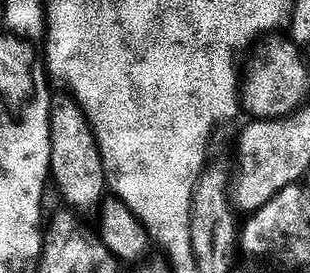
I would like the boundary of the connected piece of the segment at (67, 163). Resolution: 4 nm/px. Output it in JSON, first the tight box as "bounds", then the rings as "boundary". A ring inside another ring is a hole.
{"bounds":[49,95,107,213],"boundary":[[[58,95],[53,101],[51,166],[49,167],[51,180],[54,185],[57,183],[62,198],[74,208],[70,208],[74,213],[96,213],[107,196],[107,177],[103,158],[85,111],[77,105],[72,95],[64,95]]]}

